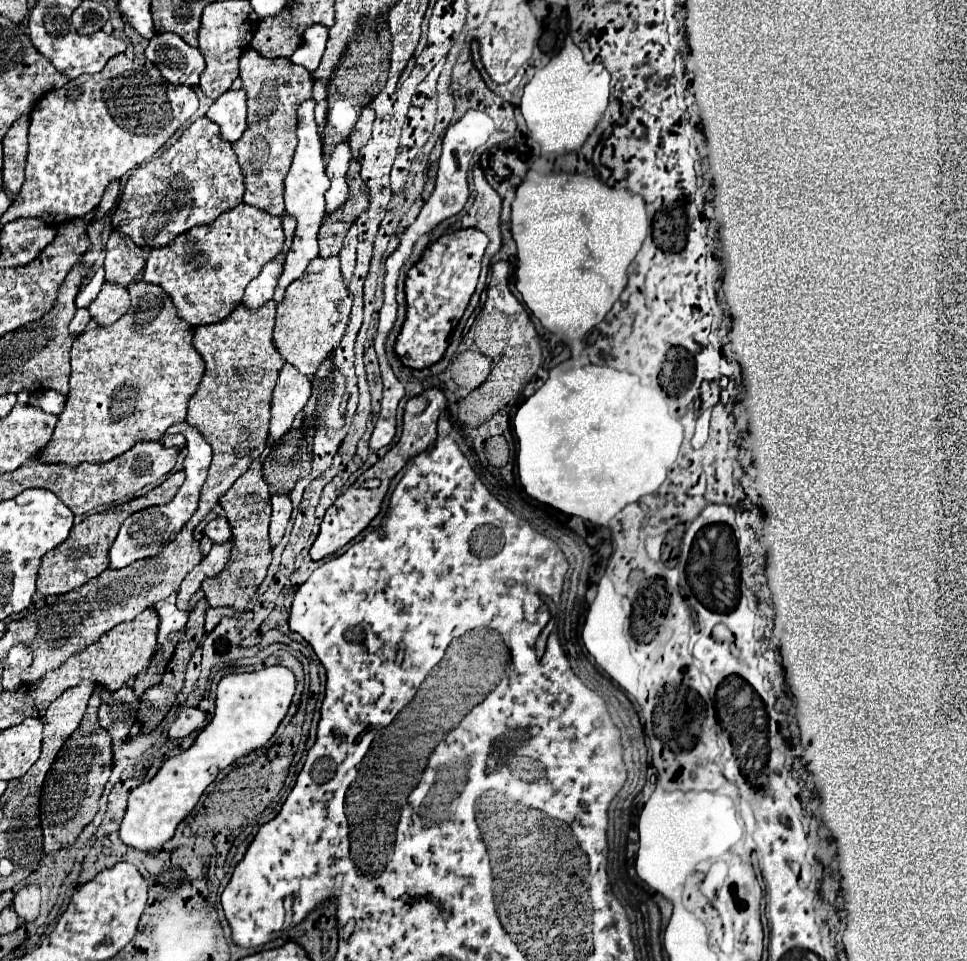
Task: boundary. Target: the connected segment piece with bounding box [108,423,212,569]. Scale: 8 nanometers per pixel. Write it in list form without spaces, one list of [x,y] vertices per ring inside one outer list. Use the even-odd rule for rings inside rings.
[[[176,423],[176,425],[170,427],[170,431],[182,433],[186,437],[186,441],[188,441],[188,455],[186,455],[186,469],[184,469],[186,479],[184,479],[182,487],[178,489],[176,497],[170,503],[148,507],[144,511],[132,513],[122,523],[122,527],[118,531],[118,537],[114,539],[112,547],[108,549],[108,559],[110,559],[108,567],[110,569],[122,569],[122,567],[128,567],[130,563],[134,563],[138,559],[156,555],[166,543],[170,543],[180,533],[180,529],[188,523],[188,519],[192,517],[192,513],[198,507],[198,495],[200,495],[200,489],[202,489],[204,481],[206,481],[206,473],[208,473],[210,459],[212,459],[212,449],[204,441],[204,437],[194,427],[190,427],[188,423]]]

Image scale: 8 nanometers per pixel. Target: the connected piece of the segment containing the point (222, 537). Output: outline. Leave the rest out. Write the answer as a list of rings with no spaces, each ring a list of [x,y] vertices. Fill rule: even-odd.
[[[216,517],[212,521],[206,523],[204,527],[204,535],[208,535],[214,543],[224,543],[226,539],[230,539],[230,525],[226,521],[226,517]]]

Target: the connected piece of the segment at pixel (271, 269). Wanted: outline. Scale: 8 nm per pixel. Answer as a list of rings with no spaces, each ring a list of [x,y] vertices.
[[[270,259],[258,277],[254,277],[244,293],[244,305],[250,309],[258,309],[262,303],[272,299],[274,287],[282,275],[282,263],[278,259]]]

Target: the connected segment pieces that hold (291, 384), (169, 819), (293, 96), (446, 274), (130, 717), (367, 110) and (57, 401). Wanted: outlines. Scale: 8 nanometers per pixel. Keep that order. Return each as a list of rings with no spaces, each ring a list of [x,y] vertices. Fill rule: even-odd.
[[[286,363],[278,375],[270,403],[270,429],[268,439],[280,441],[290,431],[292,421],[302,411],[310,397],[310,377],[302,375],[294,365]]]
[[[284,665],[264,667],[256,673],[226,675],[216,689],[216,713],[204,731],[196,737],[194,745],[168,759],[150,783],[136,787],[128,799],[128,811],[120,825],[120,839],[136,849],[158,849],[176,831],[178,823],[190,815],[204,789],[216,779],[220,771],[234,761],[264,747],[274,735],[280,721],[288,713],[296,679]]]
[[[246,49],[240,57],[240,79],[246,91],[246,131],[232,143],[244,173],[244,203],[256,205],[270,215],[284,215],[284,177],[290,171],[296,149],[296,109],[302,101],[312,97],[312,75],[302,65],[294,65],[286,57],[268,59]]]
[[[458,229],[436,239],[406,277],[406,321],[396,339],[396,355],[406,367],[424,369],[438,363],[448,349],[450,333],[462,319],[476,289],[480,263],[490,239],[478,229]]]
[[[124,685],[118,691],[112,691],[106,699],[106,693],[102,697],[102,705],[98,711],[100,725],[110,733],[114,741],[124,741],[136,721],[140,699],[134,695],[132,687]]]
[[[368,105],[368,107],[364,107],[364,111],[362,111],[362,115],[360,115],[356,127],[352,129],[350,139],[348,139],[348,145],[350,145],[352,153],[360,151],[360,147],[368,143],[370,131],[372,131],[372,121],[374,121],[374,109]]]
[[[42,391],[42,393],[32,393],[30,395],[30,403],[34,407],[38,407],[42,411],[48,411],[48,413],[54,413],[54,415],[62,413],[64,401],[66,401],[66,397],[62,393],[56,393],[56,391]]]

